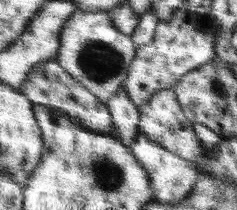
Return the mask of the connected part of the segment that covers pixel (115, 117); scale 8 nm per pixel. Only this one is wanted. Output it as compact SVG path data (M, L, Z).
M124 88L112 95L105 105L112 115L114 139L120 141L123 146L130 147L139 134L140 111L138 105L130 99L128 91Z

